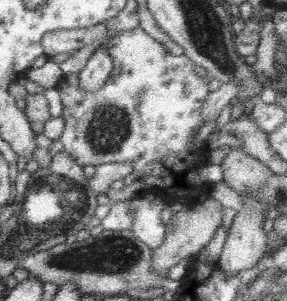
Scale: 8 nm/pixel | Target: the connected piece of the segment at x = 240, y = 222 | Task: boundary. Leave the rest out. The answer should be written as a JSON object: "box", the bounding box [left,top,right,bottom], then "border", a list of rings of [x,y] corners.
{"box":[216,197,268,279],"border":[[[246,197],[244,202],[246,209],[237,211],[216,263],[224,271],[224,279],[232,279],[242,271],[252,269],[266,254],[268,239],[263,229],[263,204],[254,197]]]}

